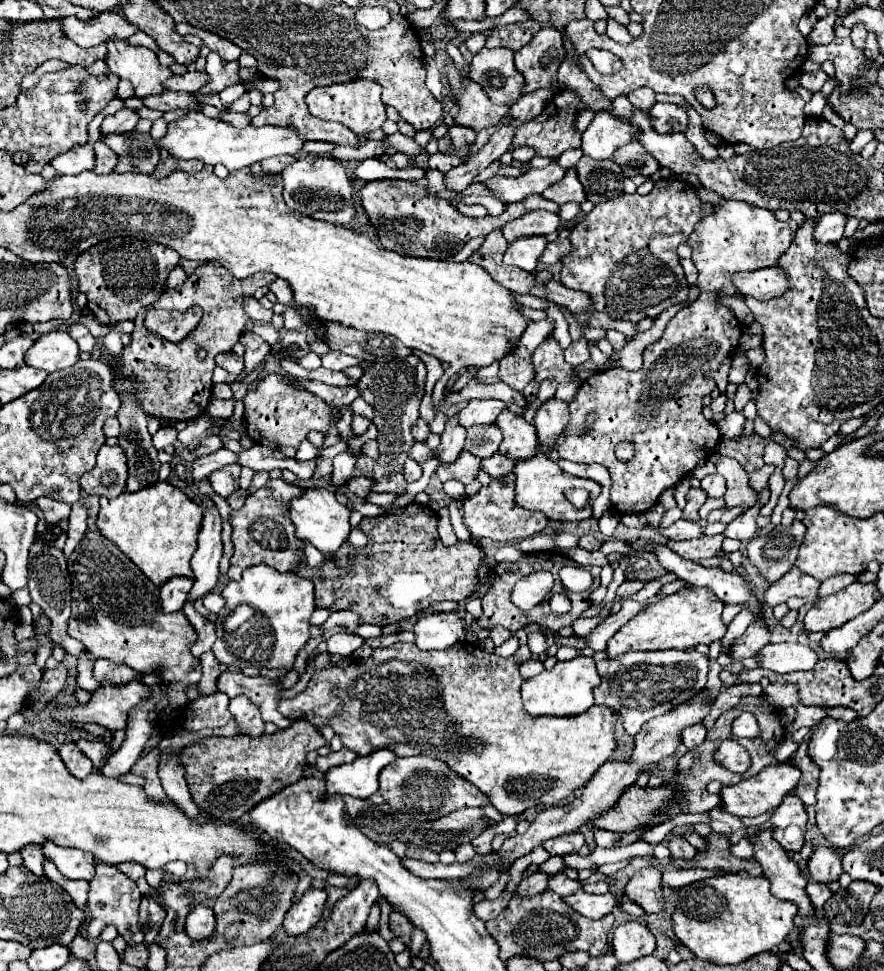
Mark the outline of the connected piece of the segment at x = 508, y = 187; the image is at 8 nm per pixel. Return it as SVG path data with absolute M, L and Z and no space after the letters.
M556 162L548 164L542 170L528 170L516 178L512 176L494 176L486 180L486 188L492 192L494 198L498 198L504 204L522 202L526 196L542 194L550 184L564 178L564 168L560 168Z

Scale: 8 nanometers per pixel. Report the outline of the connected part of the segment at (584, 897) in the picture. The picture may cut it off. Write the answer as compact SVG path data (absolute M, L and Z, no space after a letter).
M576 890L574 894L564 896L562 900L568 906L572 906L576 912L580 912L582 916L588 916L588 918L602 918L602 916L610 914L616 906L616 900L610 892L596 896L596 894L588 894L584 890Z

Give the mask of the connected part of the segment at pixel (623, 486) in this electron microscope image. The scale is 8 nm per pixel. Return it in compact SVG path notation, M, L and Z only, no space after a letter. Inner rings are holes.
M702 292L696 302L680 310L668 322L662 338L644 350L644 366L638 372L628 372L624 368L598 370L582 382L582 388L570 402L570 422L566 426L568 434L564 444L556 448L558 456L576 464L602 464L608 468L612 478L610 502L622 514L642 514L652 508L664 490L688 476L692 468L700 460L708 458L720 442L718 428L710 420L702 418L702 398L716 388L716 382L710 380L708 374L718 370L722 360L738 348L742 328L734 312L726 306L718 306L716 302L716 294ZM590 414L596 414L596 418L588 426ZM622 442L630 442L634 446L634 456L628 462L618 460L614 454L616 446Z

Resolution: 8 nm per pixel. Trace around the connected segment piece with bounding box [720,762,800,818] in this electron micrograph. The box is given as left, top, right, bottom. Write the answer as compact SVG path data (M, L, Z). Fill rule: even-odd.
M782 762L778 766L768 766L760 774L756 774L756 776L752 776L748 780L742 780L742 782L738 782L734 786L722 788L722 792L720 792L722 802L720 802L720 806L722 806L722 810L726 810L726 812L730 812L730 814L734 814L738 818L754 818L758 814L764 814L768 810L778 808L782 798L788 792L794 790L798 780L800 780L800 770L796 770L790 764Z

